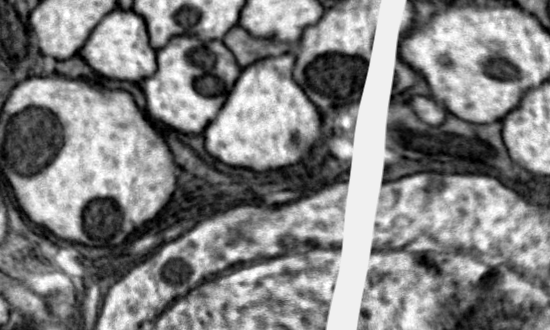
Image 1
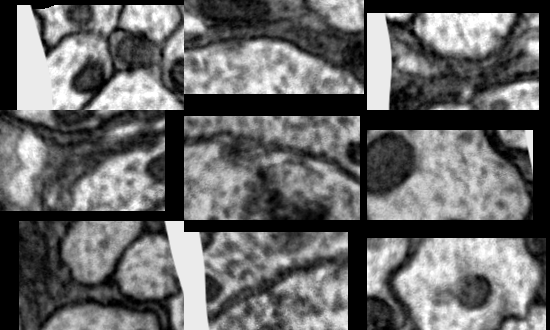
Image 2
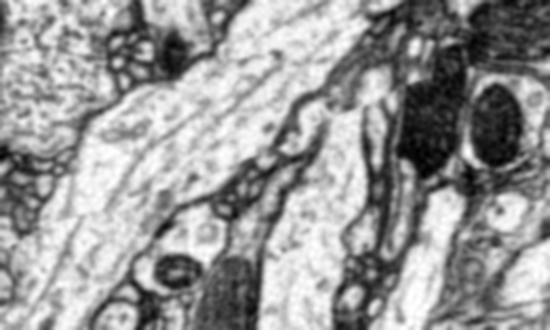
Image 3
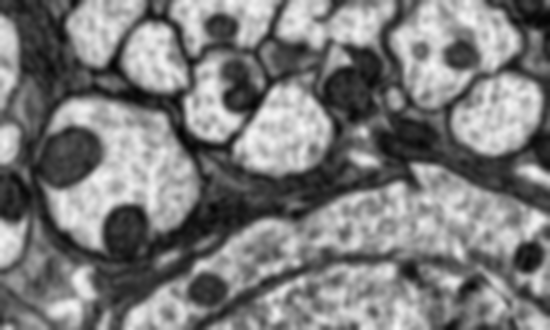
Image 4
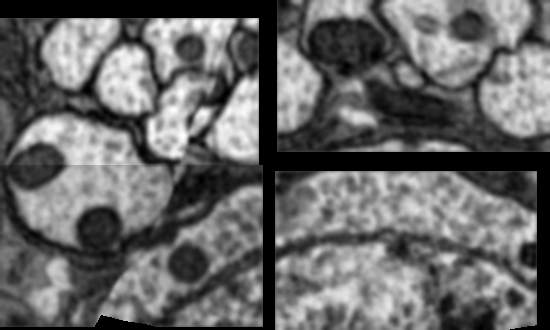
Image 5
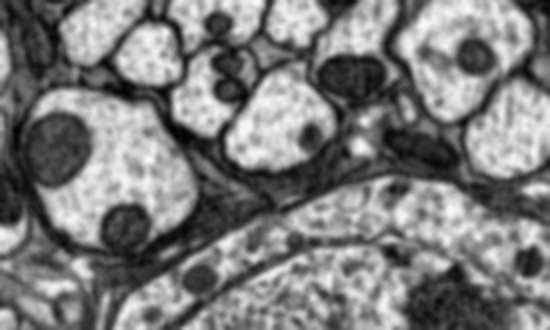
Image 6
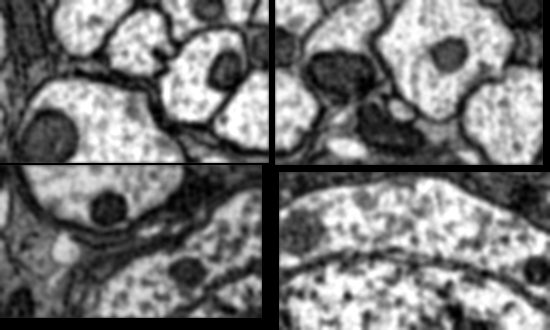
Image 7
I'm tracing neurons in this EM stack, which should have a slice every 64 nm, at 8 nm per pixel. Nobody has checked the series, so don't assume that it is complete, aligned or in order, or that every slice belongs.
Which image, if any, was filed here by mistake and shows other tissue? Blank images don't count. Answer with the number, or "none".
3

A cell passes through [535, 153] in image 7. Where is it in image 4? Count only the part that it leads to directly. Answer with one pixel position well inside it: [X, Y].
[508, 107]

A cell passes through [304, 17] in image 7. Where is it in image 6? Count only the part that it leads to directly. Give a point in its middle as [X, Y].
[294, 18]

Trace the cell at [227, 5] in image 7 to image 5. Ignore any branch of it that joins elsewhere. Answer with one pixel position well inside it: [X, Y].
[203, 29]

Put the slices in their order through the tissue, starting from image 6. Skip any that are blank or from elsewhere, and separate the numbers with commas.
6, 1, 4, 5, 2, 7

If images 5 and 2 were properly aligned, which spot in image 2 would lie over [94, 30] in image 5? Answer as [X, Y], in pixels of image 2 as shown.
[116, 228]

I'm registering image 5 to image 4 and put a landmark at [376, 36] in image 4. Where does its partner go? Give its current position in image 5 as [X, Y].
[371, 9]

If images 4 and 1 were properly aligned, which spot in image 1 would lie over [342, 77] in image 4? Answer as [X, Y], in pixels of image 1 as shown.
[321, 62]

